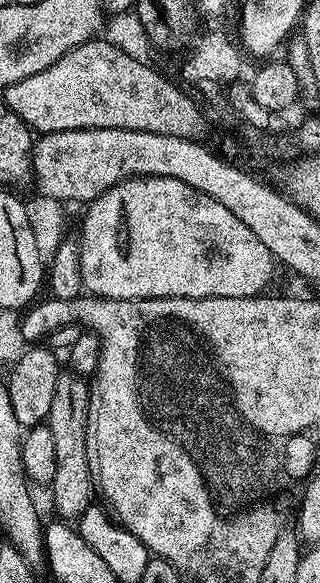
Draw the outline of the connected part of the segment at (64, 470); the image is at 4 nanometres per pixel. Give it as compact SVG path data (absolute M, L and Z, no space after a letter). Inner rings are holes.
M76 373L58 374L55 398L47 426L55 433L55 477L51 484L53 503L62 520L76 521L94 502L95 484L91 465L87 461L87 409L90 384Z

